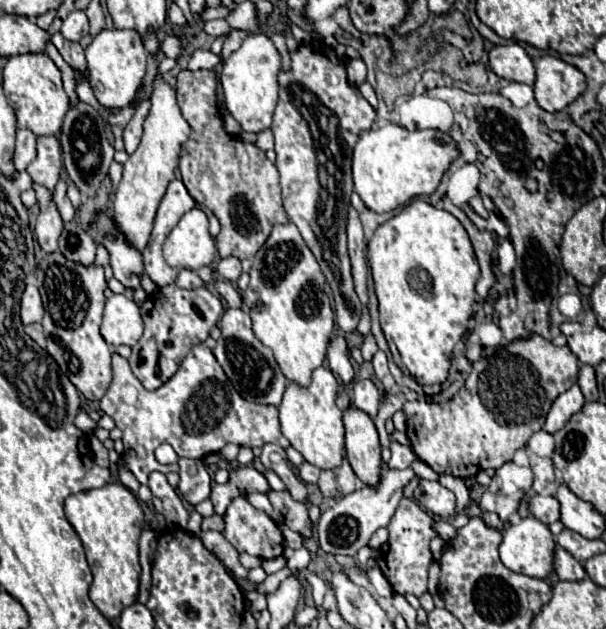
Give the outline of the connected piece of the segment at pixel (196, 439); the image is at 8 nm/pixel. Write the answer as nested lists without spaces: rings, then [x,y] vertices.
[[[206,345],[192,347],[188,357],[180,363],[178,373],[158,391],[146,391],[130,371],[128,361],[118,353],[112,355],[112,369],[114,379],[100,401],[100,409],[114,419],[116,427],[124,431],[122,441],[126,465],[142,485],[146,485],[152,471],[178,471],[178,463],[160,465],[156,461],[154,449],[160,443],[170,443],[178,457],[188,459],[202,459],[210,453],[218,453],[226,443],[244,447],[262,447],[266,443],[274,443],[284,449],[290,445],[280,431],[278,409],[274,405],[256,405],[244,401],[236,389],[232,389],[232,383],[228,377],[224,377],[220,363]]]

